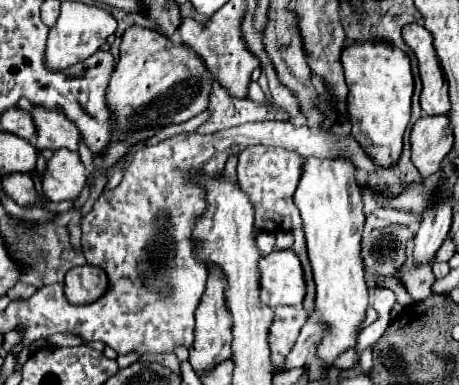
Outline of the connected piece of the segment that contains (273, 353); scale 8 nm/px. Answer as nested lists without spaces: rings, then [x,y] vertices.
[[[278,306],[274,310],[274,320],[268,332],[270,360],[274,366],[282,366],[282,360],[290,352],[306,318],[308,314],[298,306]]]

